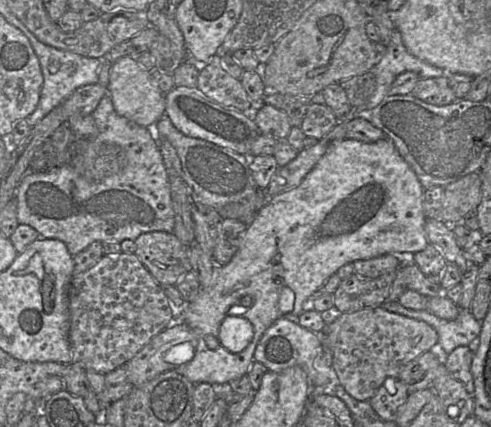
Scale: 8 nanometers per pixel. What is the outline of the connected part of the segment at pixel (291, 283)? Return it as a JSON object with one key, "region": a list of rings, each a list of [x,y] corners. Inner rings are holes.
{"region":[[[384,137],[373,143],[344,138],[332,145],[297,187],[268,198],[243,233],[239,248],[230,262],[221,267],[215,264],[210,286],[201,288],[194,301],[176,310],[175,322],[187,324],[196,333],[198,343],[194,357],[174,371],[194,384],[228,384],[248,373],[257,344],[264,332],[281,316],[278,298],[283,288],[288,287],[295,294],[293,310],[283,317],[294,319],[309,306],[324,282],[342,266],[385,254],[412,257],[424,250],[429,241],[425,232],[423,196],[424,188],[416,173],[389,138]],[[246,295],[253,297],[253,305],[243,317],[252,324],[254,335],[243,351],[232,353],[220,344],[219,329],[230,307]]]}

